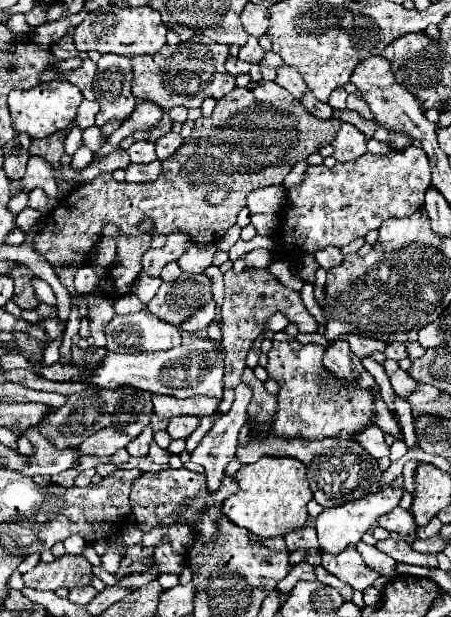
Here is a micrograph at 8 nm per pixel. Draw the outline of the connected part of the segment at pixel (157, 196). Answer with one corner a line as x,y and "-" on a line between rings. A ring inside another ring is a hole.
265,79
257,83
251,81
247,87
237,87
231,93
227,93
227,97
219,99
211,117
199,117
195,121
191,137
185,139
183,145
169,159
161,163
163,169
167,169
167,175
161,175
153,183
117,183
113,181
111,175
103,175
103,177
95,177
95,181
91,181
89,185
75,187
47,215
47,219
43,221
43,229
35,237
33,245
57,269
63,263
79,263
81,259
85,259
79,255
87,255
93,249
95,241
101,237
101,225
105,221
119,225
121,239
117,243
117,257
111,265
111,271
107,273
107,277
114,283
111,283
111,287
104,286
99,291
100,295
105,295
106,298
116,299
119,295
129,293
133,281
141,273
141,257
151,247
151,235
145,235
139,229
139,225
145,219
153,221
153,233
181,231
187,233
195,243
215,243
215,239
219,243
225,231
235,225
237,213
245,207
247,193
259,187
283,185
285,175
293,169
297,161
305,161
309,155
317,153
323,145
333,143
339,127
341,127
341,119
313,117
303,107
301,101
293,99
291,93
287,93
275,81
265,81
-
219,187
227,189
225,201
219,203
217,207
209,205
205,197

